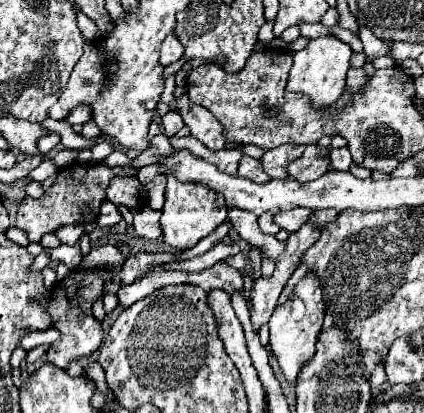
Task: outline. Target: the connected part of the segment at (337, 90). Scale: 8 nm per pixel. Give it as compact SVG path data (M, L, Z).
M319 37L309 41L309 45L303 51L293 53L293 67L289 71L287 91L307 95L317 109L329 107L341 97L345 89L345 77L349 71L351 53L353 53L351 47L335 37Z

